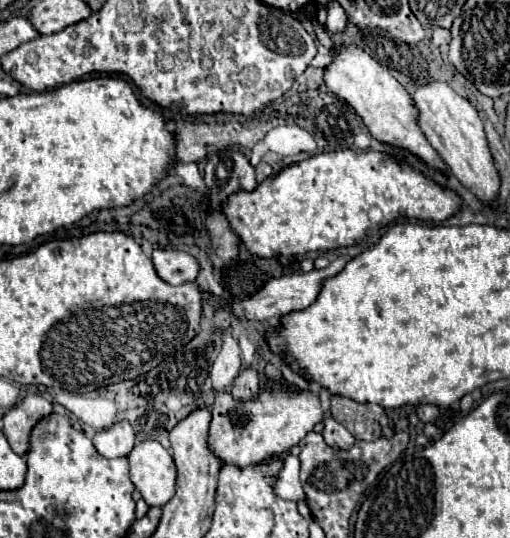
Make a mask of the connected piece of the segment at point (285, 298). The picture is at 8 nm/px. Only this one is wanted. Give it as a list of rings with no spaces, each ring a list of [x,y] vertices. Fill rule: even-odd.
[[[337,257],[329,267],[321,269],[321,271],[309,271],[309,273],[293,273],[293,275],[285,275],[279,279],[271,279],[265,283],[265,287],[261,287],[253,297],[243,299],[239,303],[231,303],[231,309],[237,317],[241,319],[255,319],[255,321],[263,321],[263,319],[271,319],[273,315],[287,315],[293,311],[303,311],[305,307],[313,305],[317,295],[321,293],[321,283],[333,275],[337,275],[343,267],[345,267],[345,259]]]

